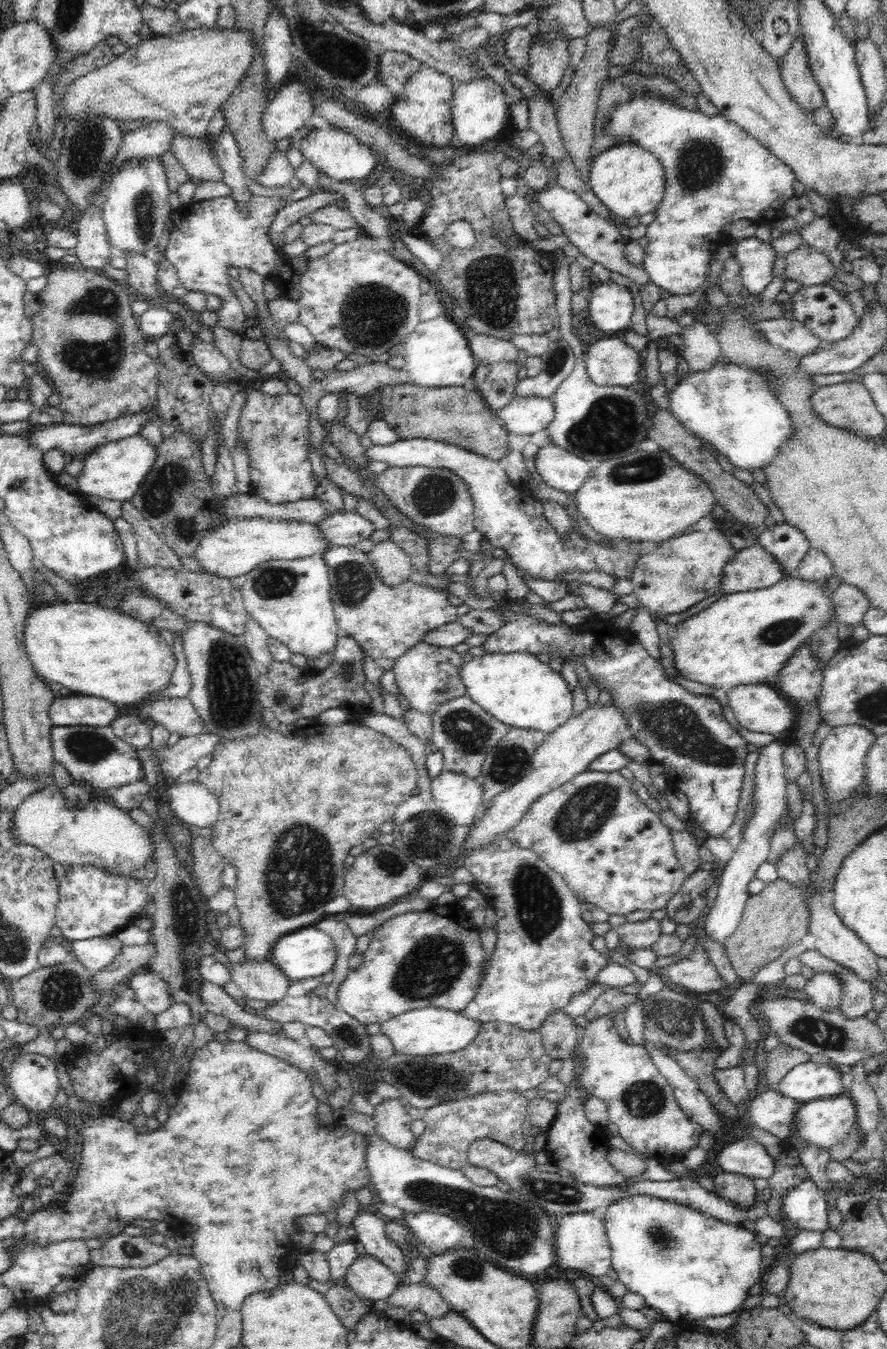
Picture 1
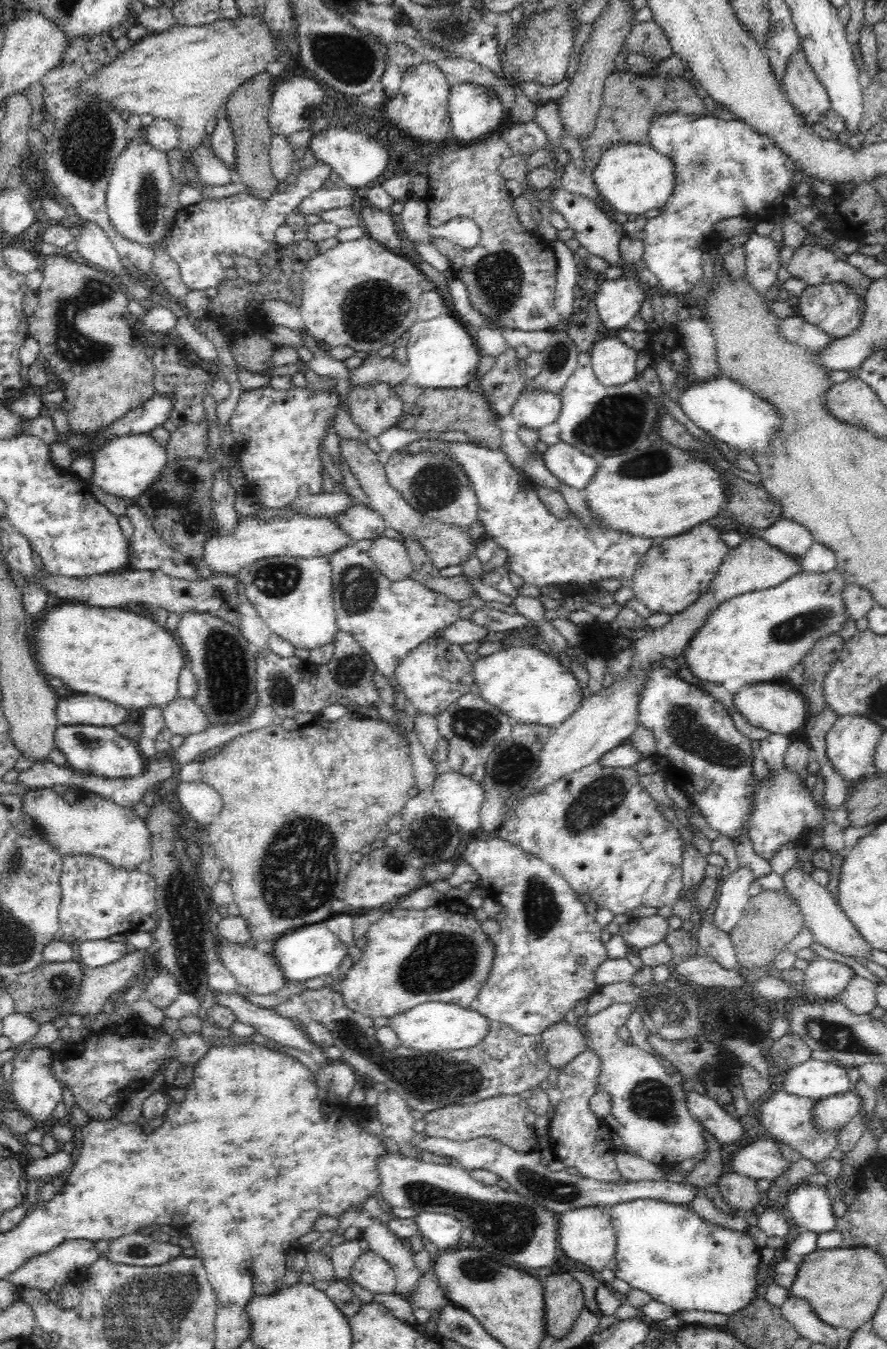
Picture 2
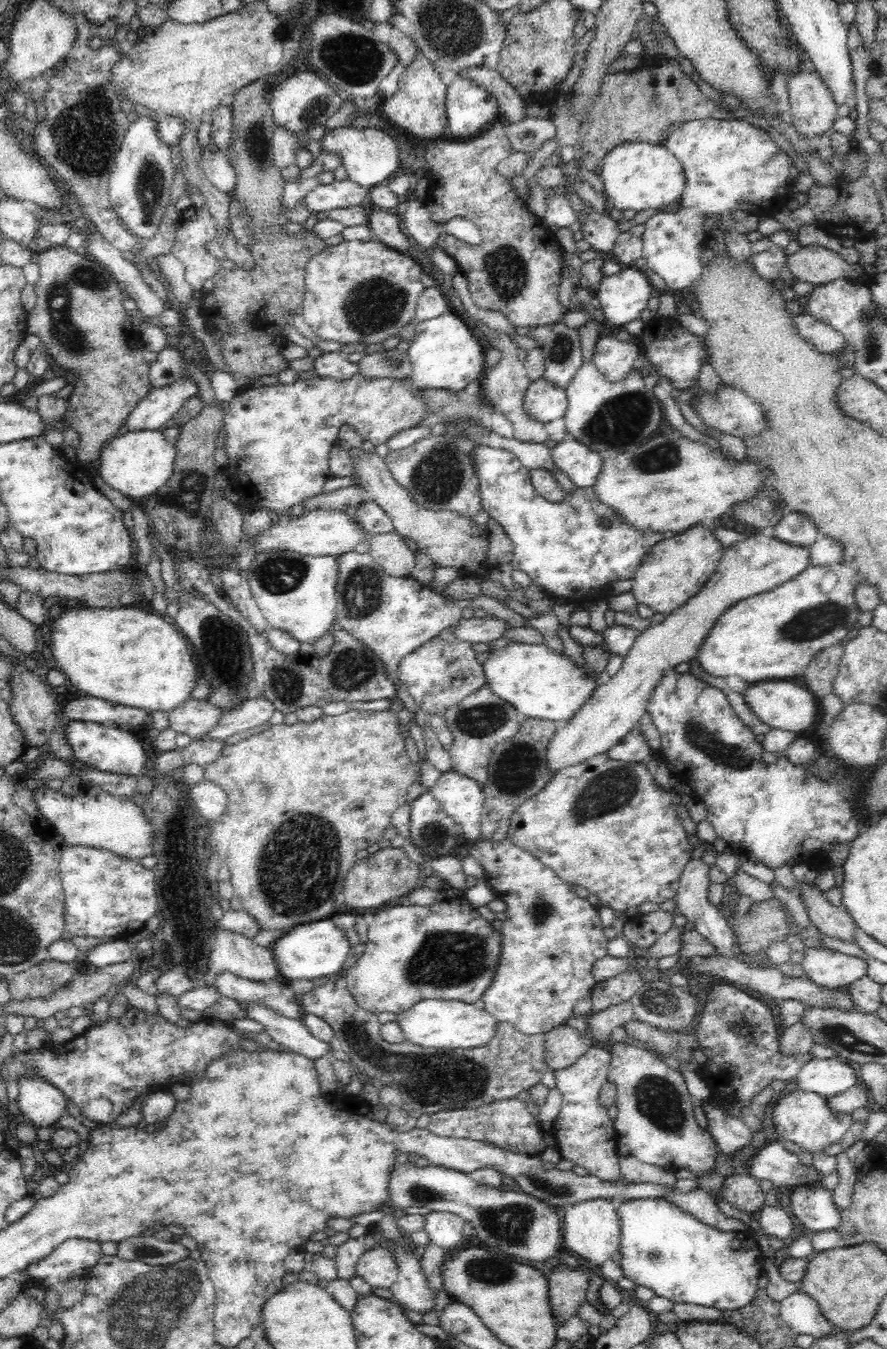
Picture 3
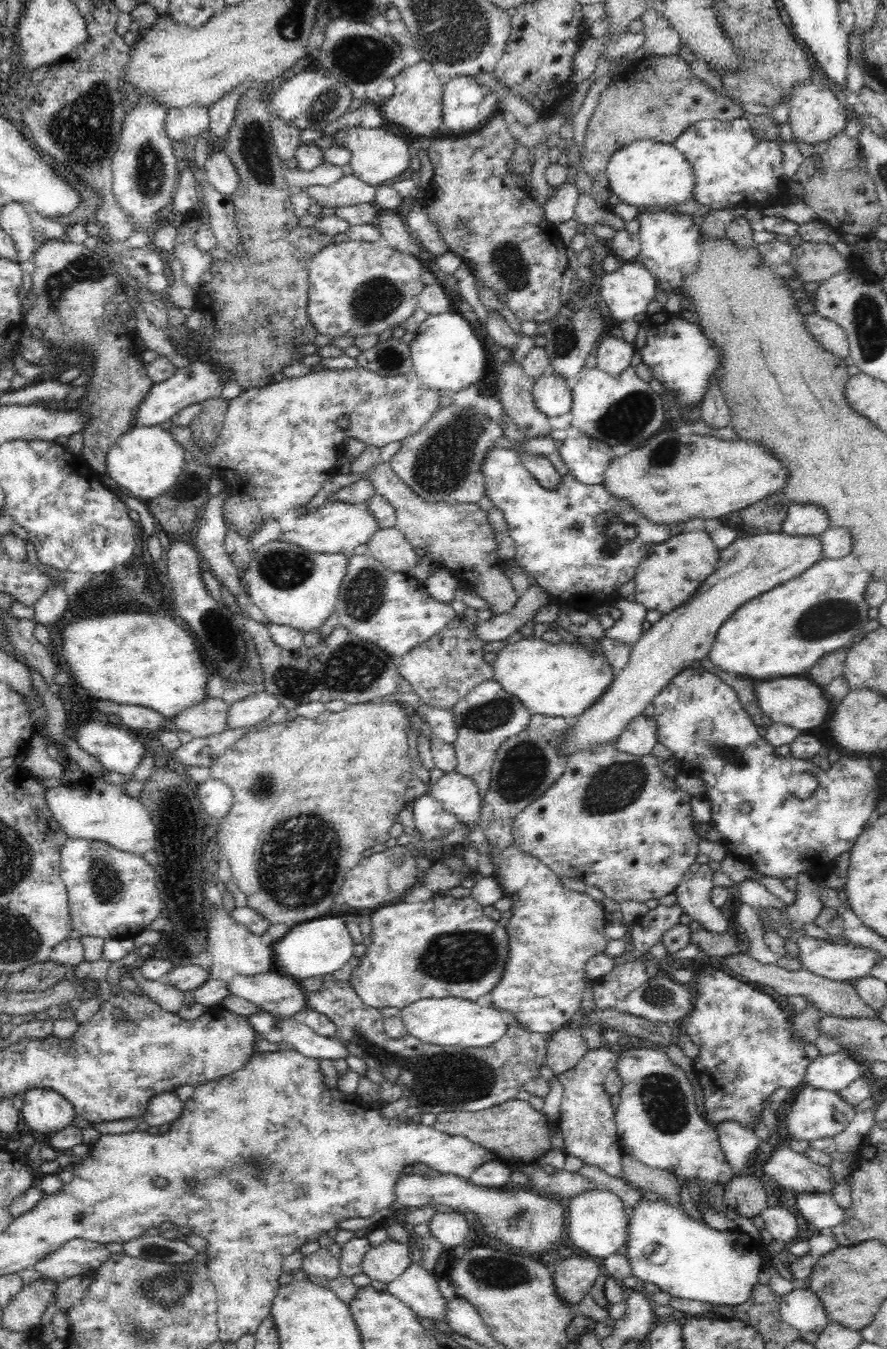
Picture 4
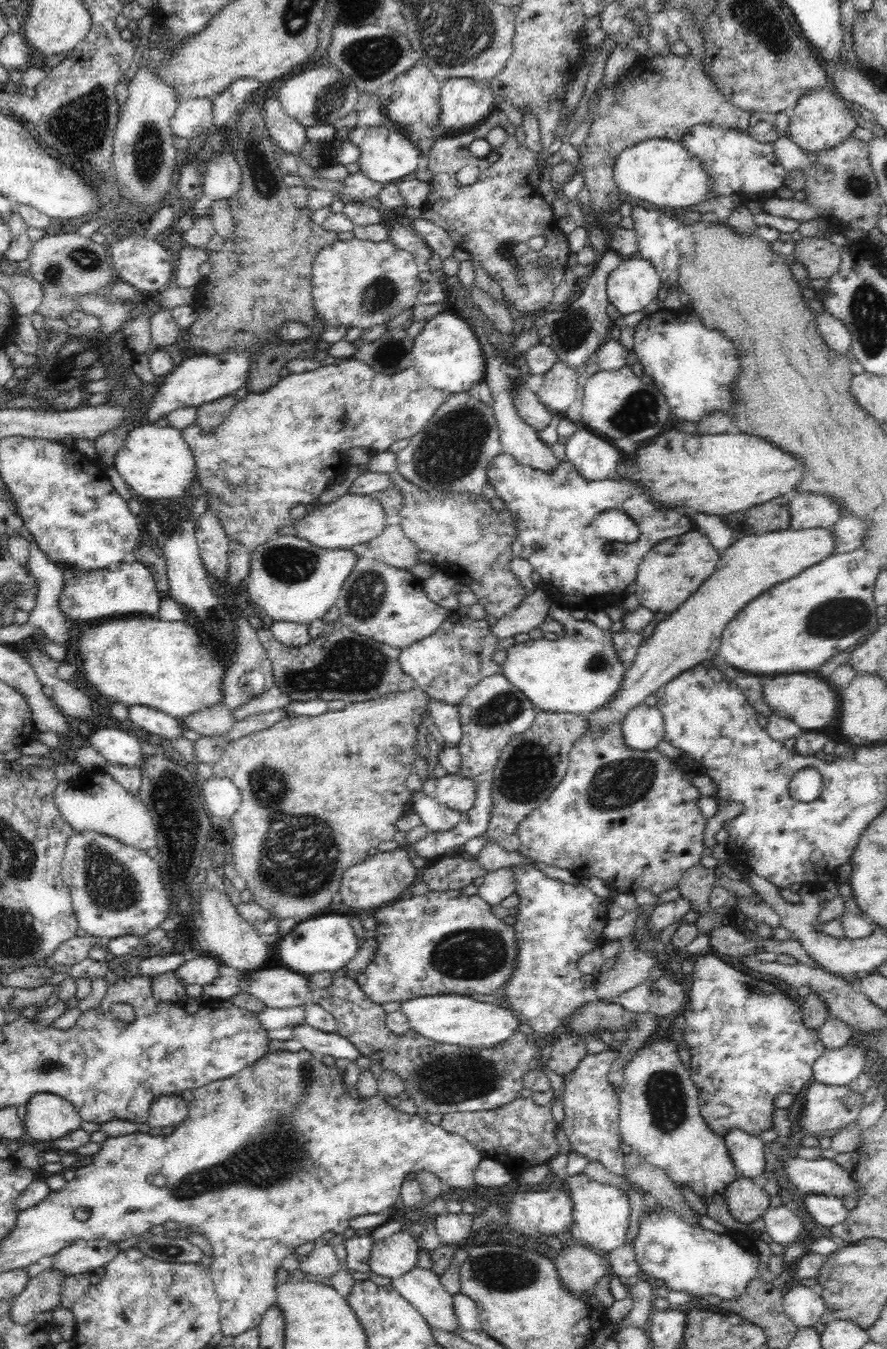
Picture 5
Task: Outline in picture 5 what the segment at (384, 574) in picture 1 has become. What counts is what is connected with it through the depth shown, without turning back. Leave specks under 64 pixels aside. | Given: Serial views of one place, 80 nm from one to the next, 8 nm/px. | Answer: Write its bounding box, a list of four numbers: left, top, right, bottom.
[368,524,423,571]

